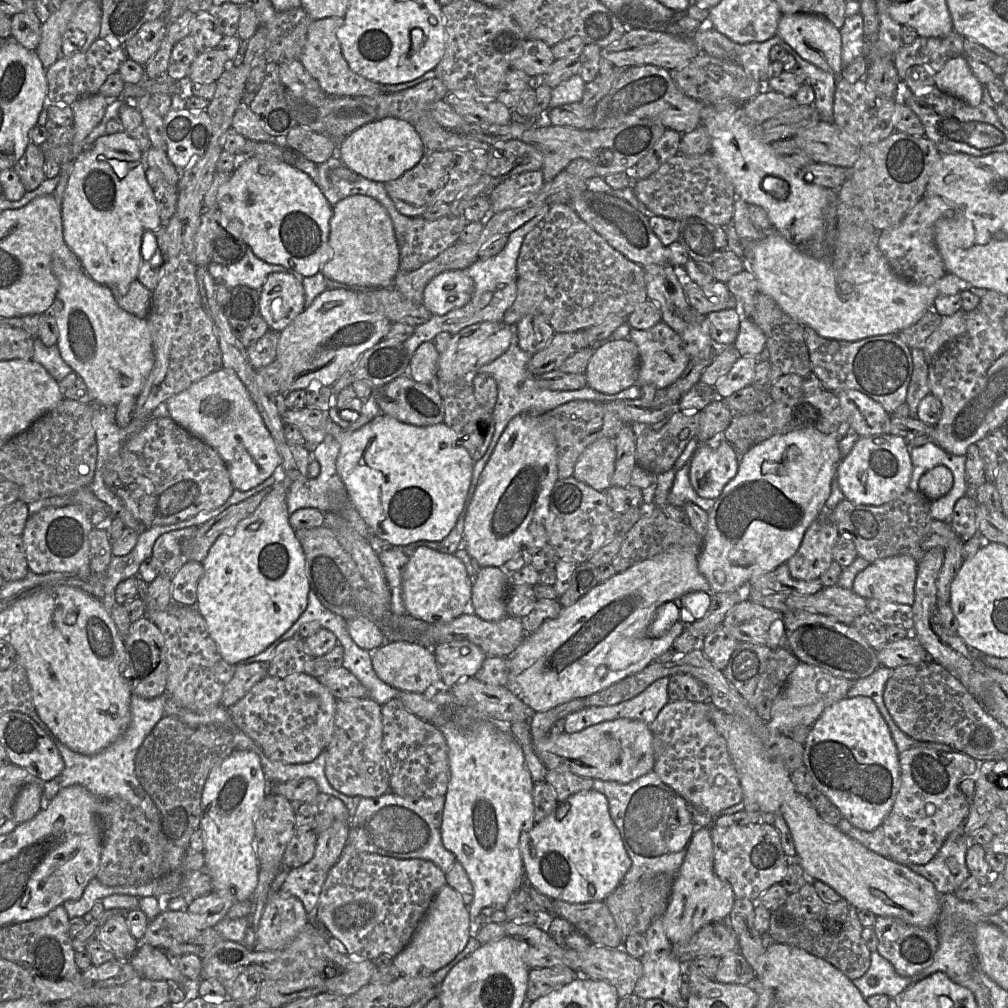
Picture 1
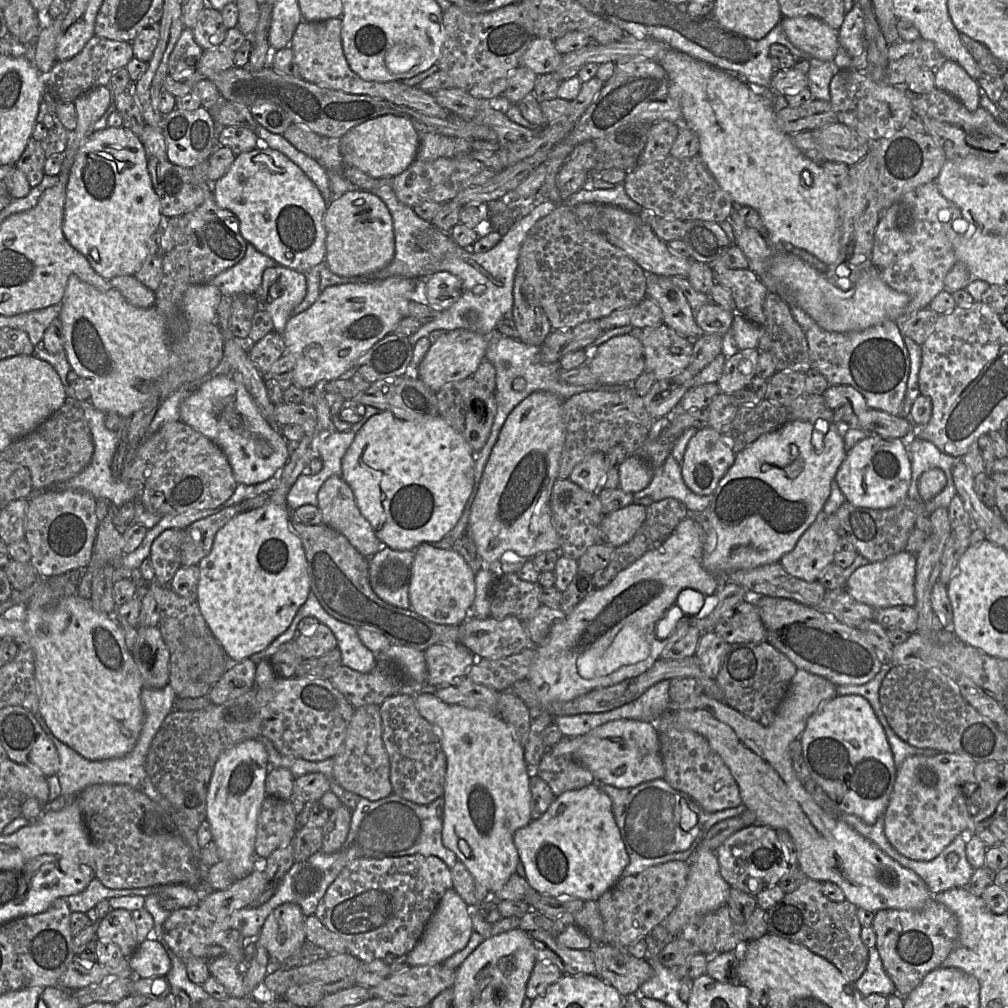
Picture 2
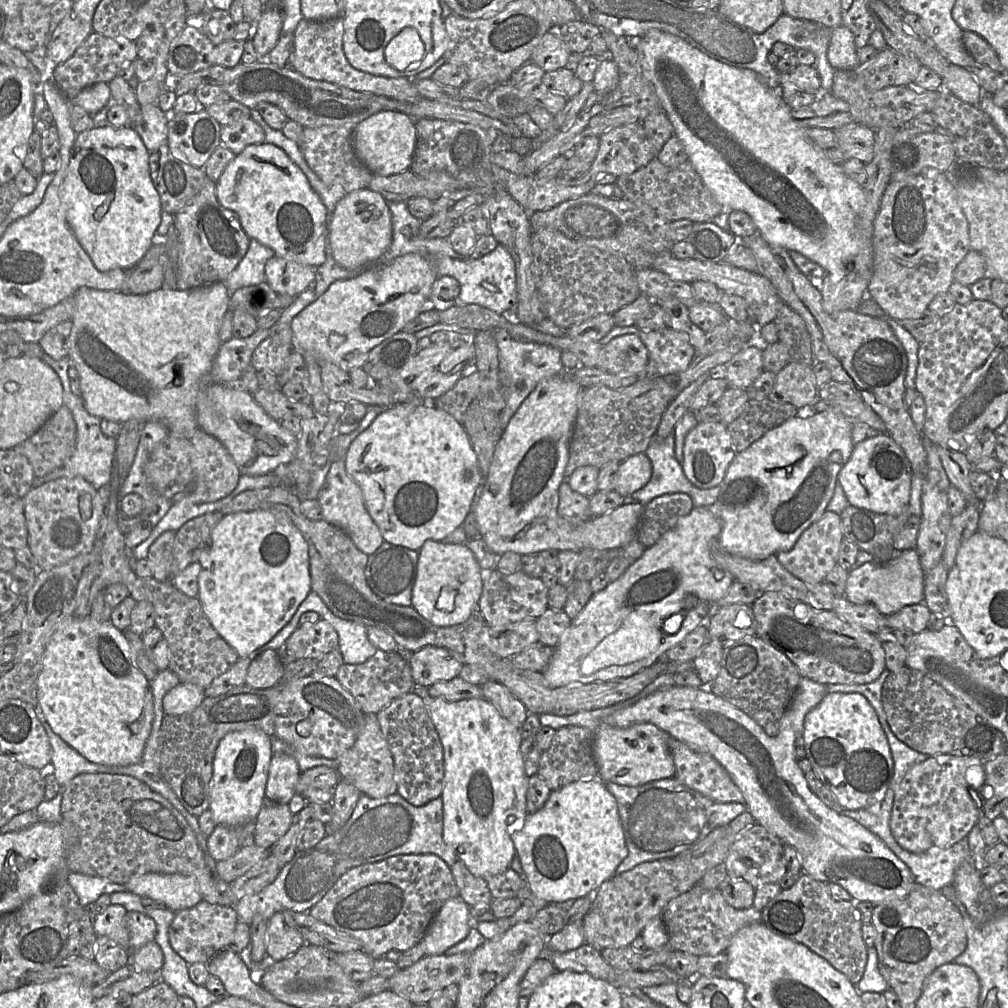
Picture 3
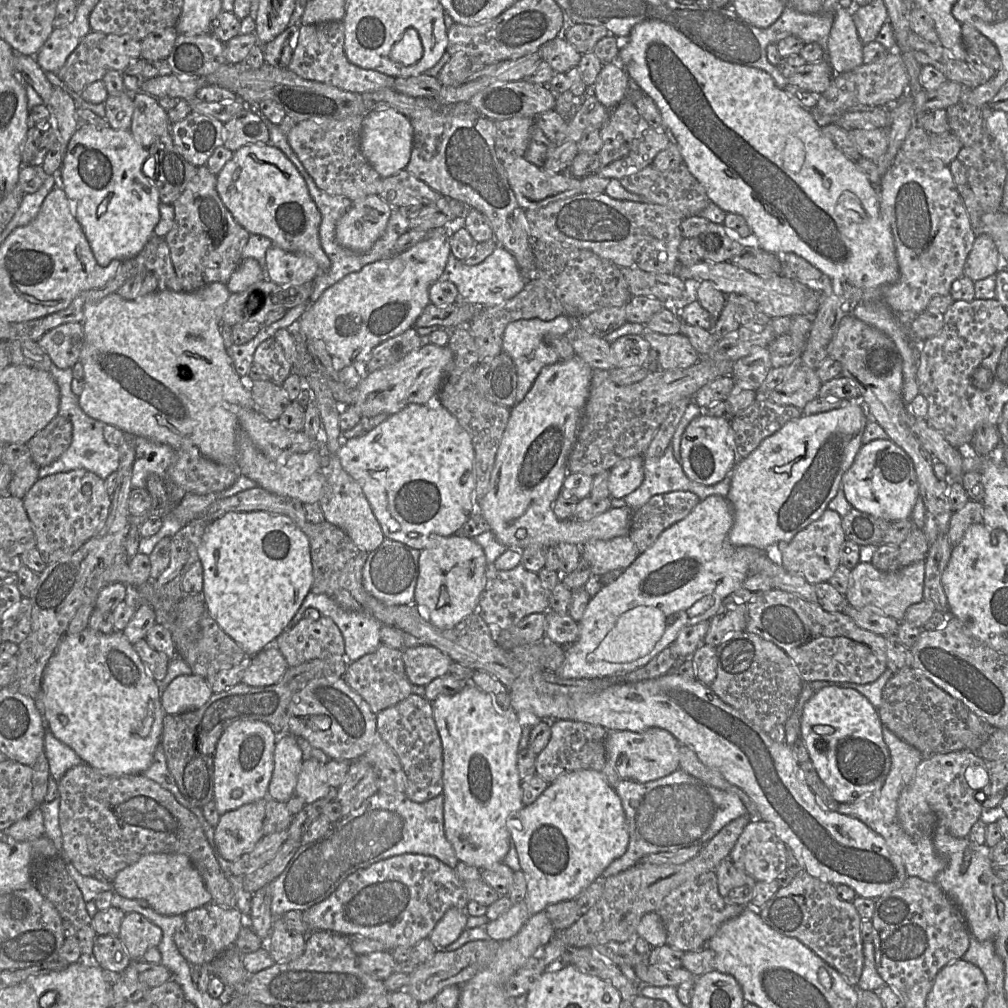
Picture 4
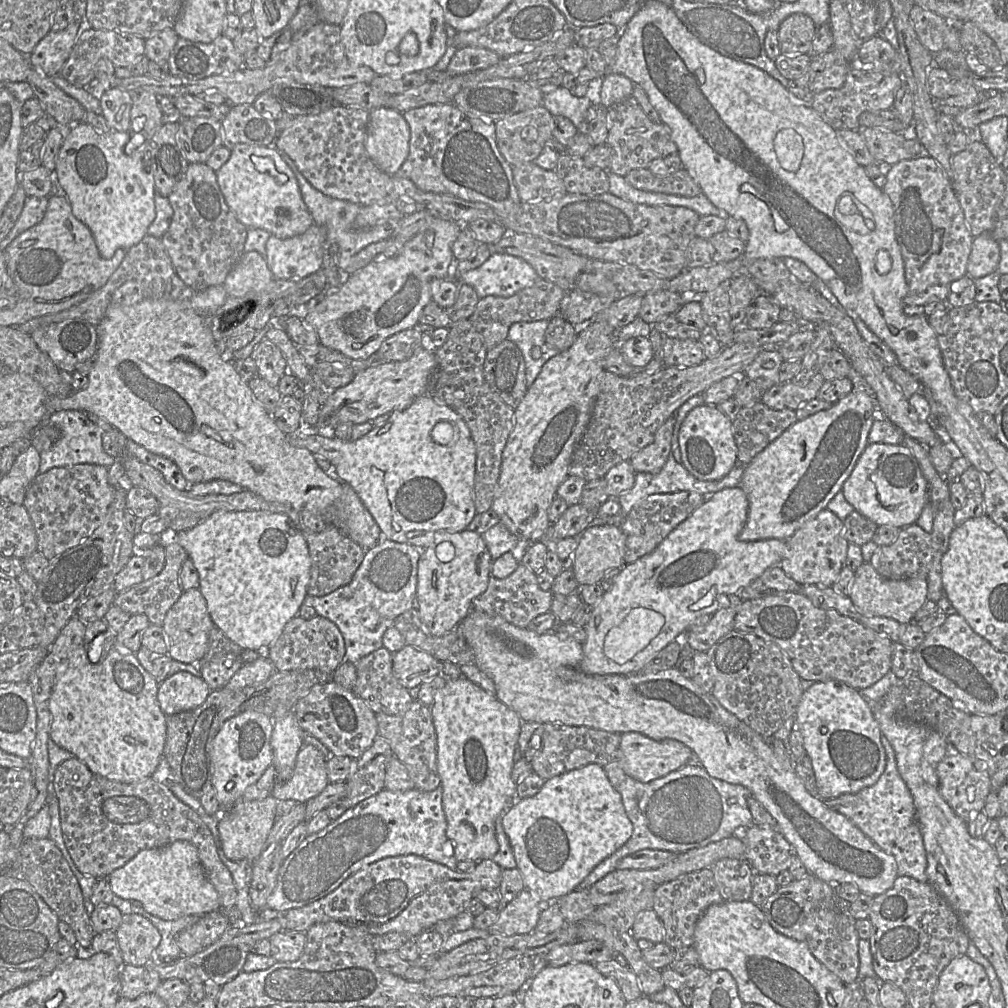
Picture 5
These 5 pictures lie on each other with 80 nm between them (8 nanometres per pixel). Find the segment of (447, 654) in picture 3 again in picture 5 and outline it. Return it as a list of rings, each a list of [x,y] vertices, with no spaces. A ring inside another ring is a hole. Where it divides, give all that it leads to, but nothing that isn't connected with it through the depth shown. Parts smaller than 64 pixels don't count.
[[[405,645],[392,655],[393,675],[407,689],[442,673],[442,662],[431,654],[411,645]]]

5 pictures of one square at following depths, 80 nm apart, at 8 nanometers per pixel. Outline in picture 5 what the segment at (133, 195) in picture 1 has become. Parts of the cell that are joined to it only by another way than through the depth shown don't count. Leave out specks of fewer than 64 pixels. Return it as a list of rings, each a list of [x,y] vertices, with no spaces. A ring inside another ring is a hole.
[[[86,123],[75,124],[70,128],[60,148],[54,179],[59,180],[66,192],[73,215],[91,231],[99,254],[104,259],[114,256],[116,250],[129,250],[147,234],[149,226],[156,217],[155,210],[155,159],[149,141],[133,148],[129,131],[100,133]]]

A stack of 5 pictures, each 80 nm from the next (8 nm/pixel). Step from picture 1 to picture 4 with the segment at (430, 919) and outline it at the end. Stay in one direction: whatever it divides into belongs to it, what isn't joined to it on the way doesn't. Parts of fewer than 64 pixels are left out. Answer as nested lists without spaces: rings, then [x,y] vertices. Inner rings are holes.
[[[466,907],[448,909],[429,934],[431,943],[438,950],[453,943],[466,929],[467,916]]]

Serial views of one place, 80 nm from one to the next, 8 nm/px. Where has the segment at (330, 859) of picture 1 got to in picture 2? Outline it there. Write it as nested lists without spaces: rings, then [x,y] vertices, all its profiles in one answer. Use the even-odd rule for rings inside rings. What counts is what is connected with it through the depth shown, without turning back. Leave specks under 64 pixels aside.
[[[344,804],[330,812],[322,827],[321,852],[332,854],[340,850],[349,832],[351,817],[352,811]]]

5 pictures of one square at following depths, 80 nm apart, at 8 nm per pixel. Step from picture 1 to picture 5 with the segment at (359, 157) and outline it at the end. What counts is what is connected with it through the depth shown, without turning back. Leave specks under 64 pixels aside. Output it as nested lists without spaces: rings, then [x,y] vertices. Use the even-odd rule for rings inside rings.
[[[390,107],[370,111],[365,149],[386,174],[395,175],[409,154],[410,128],[403,113]]]

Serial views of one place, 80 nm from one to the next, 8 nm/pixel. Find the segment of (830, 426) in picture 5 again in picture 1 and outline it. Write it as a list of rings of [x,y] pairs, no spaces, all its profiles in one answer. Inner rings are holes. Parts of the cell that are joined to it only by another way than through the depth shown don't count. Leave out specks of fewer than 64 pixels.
[[[815,428],[772,436],[739,459],[737,474],[708,511],[707,533],[698,556],[698,570],[707,579],[713,594],[740,591],[751,578],[785,564],[797,552],[806,529],[824,510],[840,462],[839,438]]]

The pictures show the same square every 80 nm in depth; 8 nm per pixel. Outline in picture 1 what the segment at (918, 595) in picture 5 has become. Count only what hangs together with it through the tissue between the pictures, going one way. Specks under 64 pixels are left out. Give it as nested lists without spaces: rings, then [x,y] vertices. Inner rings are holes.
[[[909,555],[878,559],[856,575],[851,590],[865,600],[874,598],[881,601],[912,606],[914,603],[917,563]]]

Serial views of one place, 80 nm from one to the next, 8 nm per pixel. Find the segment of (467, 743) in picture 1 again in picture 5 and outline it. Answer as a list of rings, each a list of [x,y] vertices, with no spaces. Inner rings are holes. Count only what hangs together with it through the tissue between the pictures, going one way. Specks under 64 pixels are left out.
[[[465,677],[448,679],[445,686],[434,693],[430,710],[436,733],[437,770],[442,786],[442,807],[447,821],[446,836],[453,844],[454,857],[457,861],[472,860],[479,862],[481,860],[492,860],[492,857],[497,853],[499,848],[495,834],[496,818],[498,815],[503,816],[512,808],[512,798],[517,794],[517,785],[511,779],[511,771],[514,765],[514,753],[520,734],[521,722],[525,721],[522,721],[515,711],[498,700],[496,695],[486,692]]]

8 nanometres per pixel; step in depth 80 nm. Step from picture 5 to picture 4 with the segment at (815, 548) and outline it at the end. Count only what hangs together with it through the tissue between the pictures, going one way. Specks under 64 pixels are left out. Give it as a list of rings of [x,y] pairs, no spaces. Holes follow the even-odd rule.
[[[827,508],[819,519],[799,531],[791,541],[777,544],[781,565],[792,575],[802,577],[810,584],[828,582],[840,565],[840,550],[845,540],[842,517]]]

